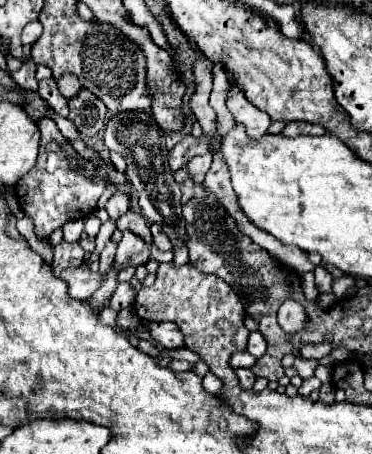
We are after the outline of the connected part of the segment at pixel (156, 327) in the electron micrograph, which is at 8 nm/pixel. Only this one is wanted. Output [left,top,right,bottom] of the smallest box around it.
[148,321,184,349]

